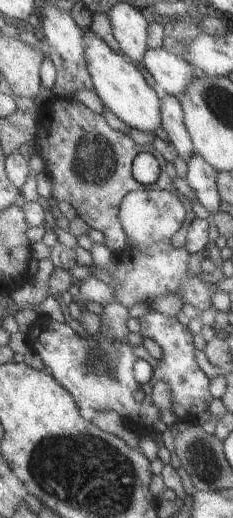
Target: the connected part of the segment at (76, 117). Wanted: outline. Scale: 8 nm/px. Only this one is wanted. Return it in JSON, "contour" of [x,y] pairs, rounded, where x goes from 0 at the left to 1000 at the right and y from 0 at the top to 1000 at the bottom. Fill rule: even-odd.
{"contour":[[[227,187],[202,193],[155,218],[159,257],[142,278],[150,293],[185,309],[185,330],[223,347],[223,378],[253,388],[292,392],[395,444],[446,454],[446,471],[481,486],[528,485],[545,475],[541,454],[519,446],[502,419],[506,392],[562,367],[609,363],[584,351],[562,330],[571,305],[609,293],[639,292],[627,280],[597,280],[541,259],[485,251],[438,222],[403,218],[378,207],[309,189]]]}

